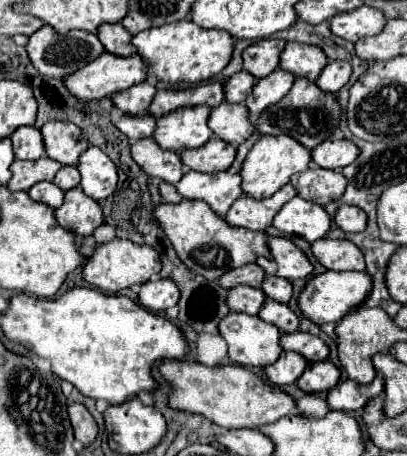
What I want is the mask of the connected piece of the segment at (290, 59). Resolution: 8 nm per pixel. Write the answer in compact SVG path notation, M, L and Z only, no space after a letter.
M288 42L280 56L282 70L292 72L296 76L304 76L314 82L326 64L328 64L328 56L322 52L322 48L302 42Z

